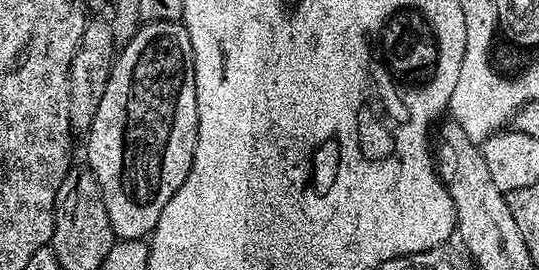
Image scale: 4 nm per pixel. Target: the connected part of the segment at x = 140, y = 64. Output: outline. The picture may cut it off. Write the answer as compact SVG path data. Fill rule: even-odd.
M153 20L144 23L137 29L131 41L121 48L116 55L109 74L109 82L105 86L105 94L101 94L101 106L97 106L97 114L91 123L91 129L85 133L87 140L86 167L94 172L101 186L101 194L105 198L105 210L109 210L109 222L113 226L116 237L120 240L141 240L150 237L157 226L157 218L161 218L161 210L165 210L165 202L177 194L177 190L185 182L189 170L193 166L195 147L197 146L197 90L195 89L195 67L193 66L193 50L189 42L189 34L183 23L174 20Z

